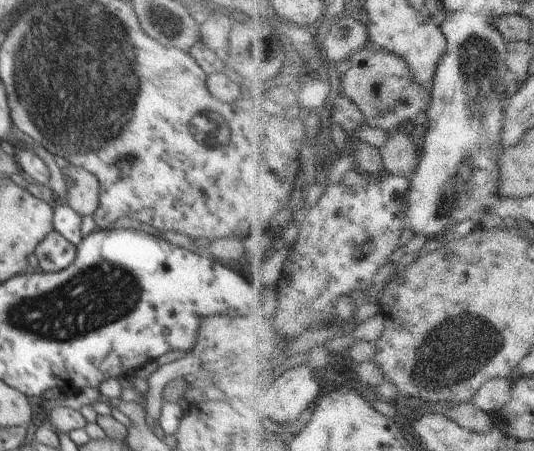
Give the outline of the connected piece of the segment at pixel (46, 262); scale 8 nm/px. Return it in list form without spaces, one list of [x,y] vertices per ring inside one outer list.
[[[53,230],[35,248],[39,267],[44,272],[58,272],[69,267],[77,255],[76,245],[69,243],[60,233]]]

